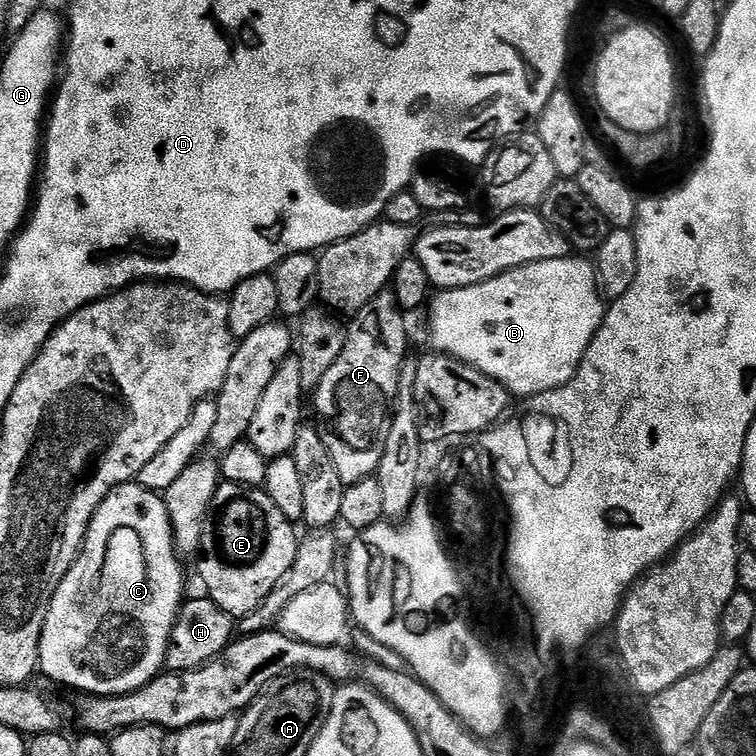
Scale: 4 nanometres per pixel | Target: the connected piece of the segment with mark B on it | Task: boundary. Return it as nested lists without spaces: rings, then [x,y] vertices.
[[[569,258],[566,260],[551,260],[550,262],[534,262],[533,264],[522,266],[521,268],[515,268],[509,272],[503,272],[501,276],[495,276],[481,284],[466,286],[465,288],[450,288],[441,291],[437,296],[440,297],[438,297],[437,300],[435,297],[435,299],[431,301],[430,309],[432,308],[432,317],[428,320],[428,332],[432,335],[431,347],[443,355],[453,356],[462,362],[466,362],[470,366],[474,366],[482,374],[486,374],[490,378],[497,380],[501,386],[508,389],[513,397],[524,396],[523,398],[541,396],[544,392],[549,392],[555,388],[561,388],[563,384],[569,384],[574,378],[574,374],[578,370],[578,366],[582,362],[586,350],[590,346],[594,334],[598,334],[598,330],[604,321],[604,313],[606,311],[606,301],[604,297],[601,296],[600,288],[596,284],[596,269],[593,261],[588,258]]]

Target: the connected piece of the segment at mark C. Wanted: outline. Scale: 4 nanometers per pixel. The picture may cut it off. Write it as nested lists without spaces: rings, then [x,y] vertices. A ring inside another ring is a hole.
[[[139,482],[118,486],[105,498],[102,506],[98,506],[88,527],[80,557],[74,562],[74,566],[66,574],[66,578],[62,578],[62,586],[58,586],[58,590],[54,594],[54,602],[51,610],[46,614],[46,626],[42,630],[40,639],[39,671],[45,672],[56,684],[65,684],[68,688],[77,688],[75,690],[77,693],[94,696],[121,696],[127,692],[137,692],[142,686],[149,684],[155,676],[161,675],[168,659],[168,643],[180,613],[180,605],[186,599],[184,568],[180,563],[182,560],[177,553],[176,542],[172,538],[172,523],[168,517],[168,508],[164,505],[163,495],[146,490]]]

